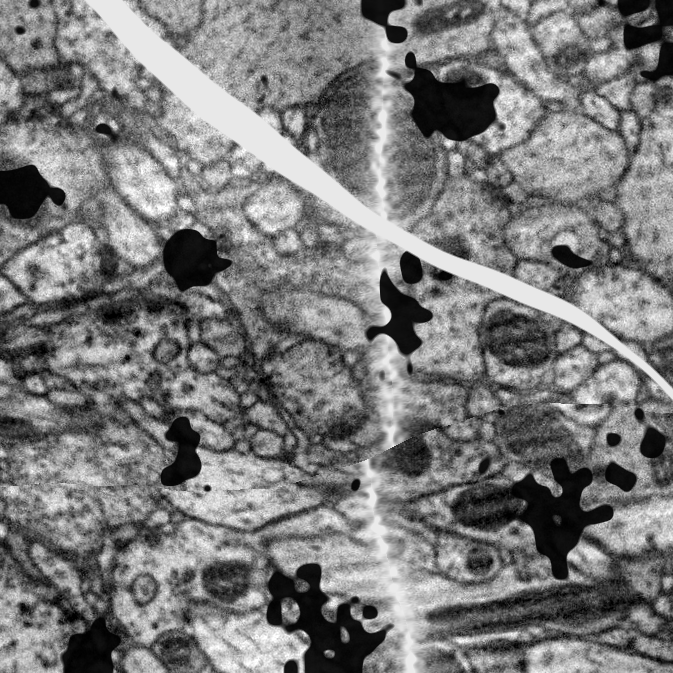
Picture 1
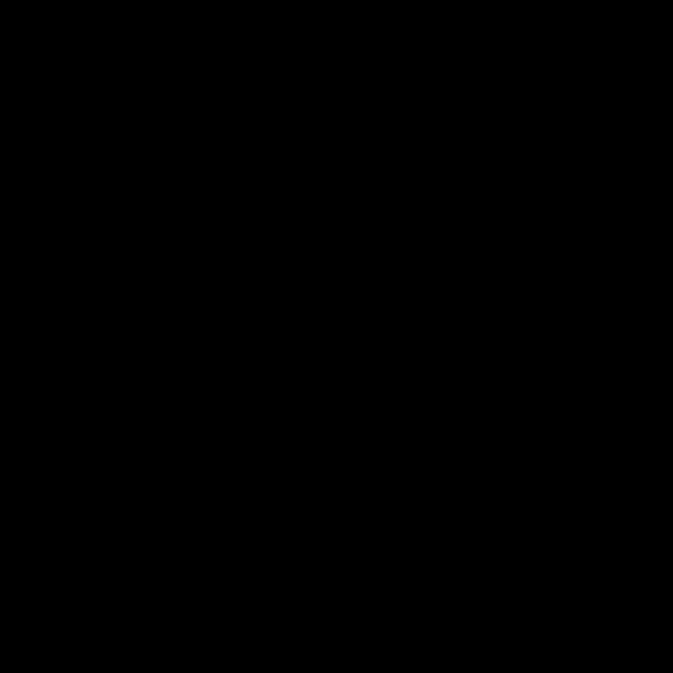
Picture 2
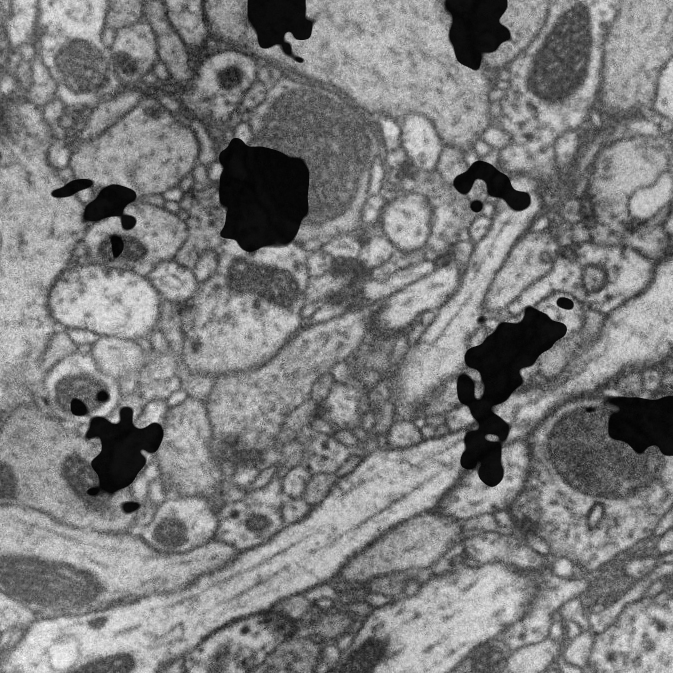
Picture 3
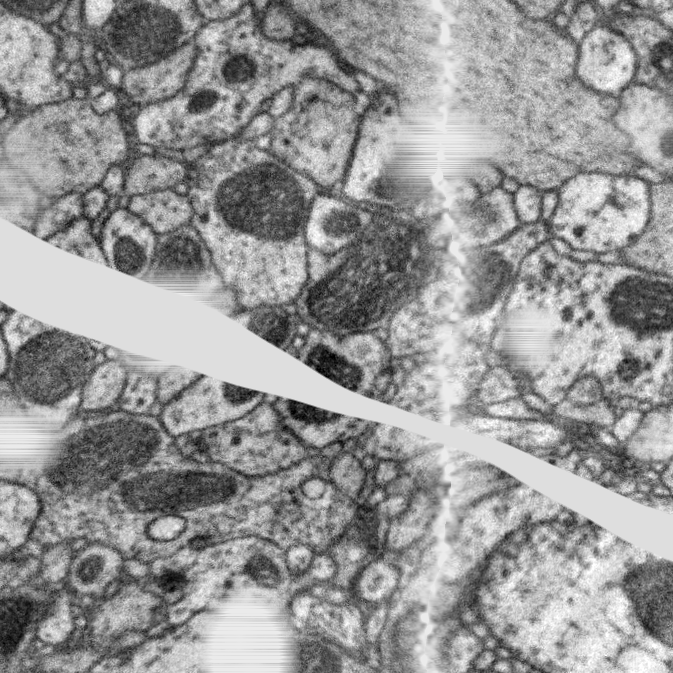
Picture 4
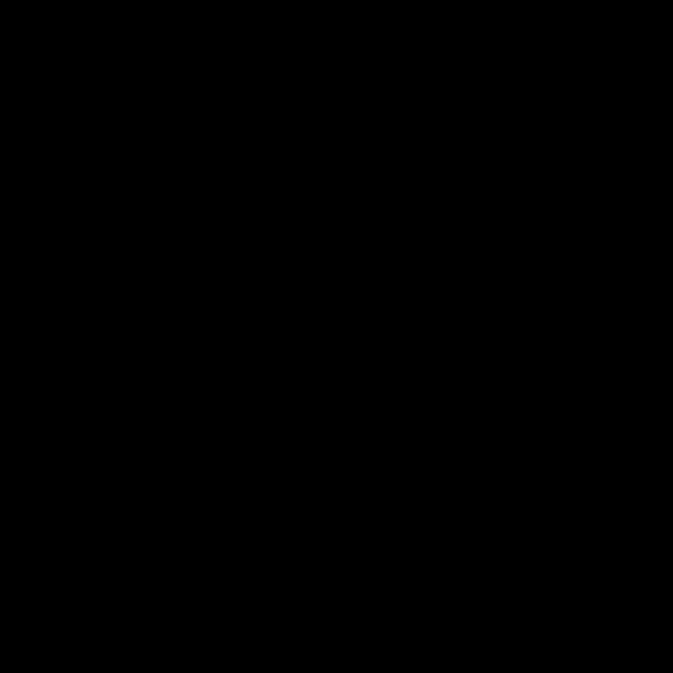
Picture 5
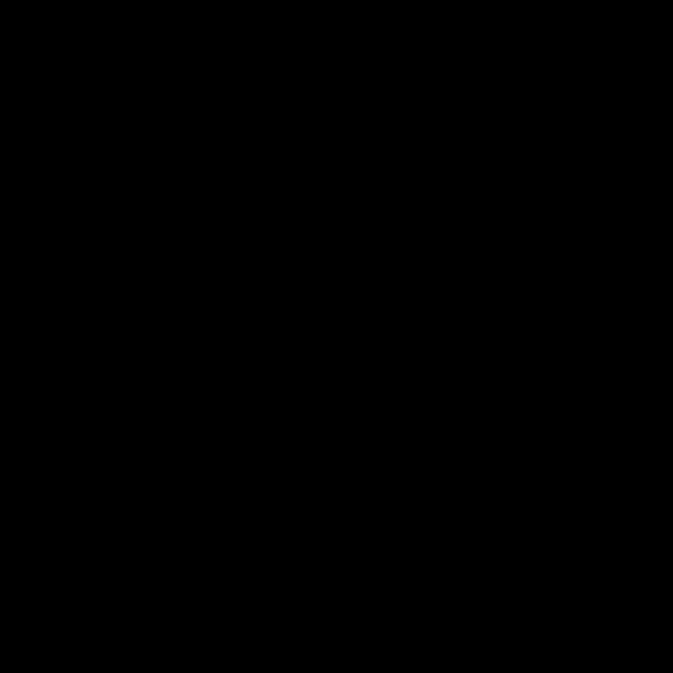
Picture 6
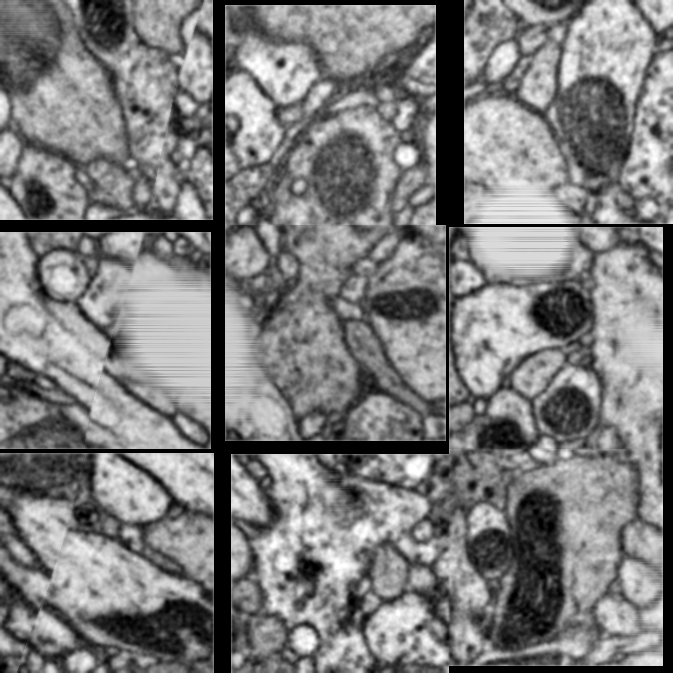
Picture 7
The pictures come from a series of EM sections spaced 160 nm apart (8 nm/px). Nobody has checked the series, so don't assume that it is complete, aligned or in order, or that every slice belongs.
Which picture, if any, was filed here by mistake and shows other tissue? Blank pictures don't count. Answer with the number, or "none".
none

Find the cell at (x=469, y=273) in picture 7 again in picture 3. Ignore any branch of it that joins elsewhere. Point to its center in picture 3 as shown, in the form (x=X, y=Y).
(x=177, y=283)

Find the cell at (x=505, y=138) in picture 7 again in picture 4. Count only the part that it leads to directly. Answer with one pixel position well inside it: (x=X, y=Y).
(x=67, y=148)

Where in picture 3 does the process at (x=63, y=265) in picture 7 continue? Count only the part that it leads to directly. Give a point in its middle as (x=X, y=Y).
(x=627, y=273)

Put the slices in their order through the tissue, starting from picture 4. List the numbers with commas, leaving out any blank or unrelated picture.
4, 1, 3, 7

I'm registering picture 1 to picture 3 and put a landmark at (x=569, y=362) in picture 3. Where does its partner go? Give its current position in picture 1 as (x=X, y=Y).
(x=106, y=362)

